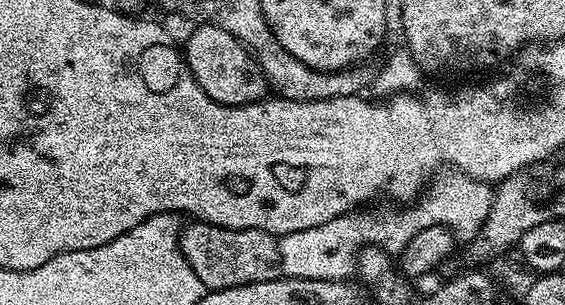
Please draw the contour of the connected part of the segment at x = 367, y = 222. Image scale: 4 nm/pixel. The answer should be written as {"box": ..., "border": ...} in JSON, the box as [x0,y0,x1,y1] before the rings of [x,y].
{"box":[279,174,494,280],"border":[[[440,174],[429,183],[426,191],[407,206],[376,208],[373,212],[357,210],[334,218],[314,230],[279,237],[280,270],[283,275],[311,280],[348,280],[355,273],[356,257],[369,244],[390,254],[399,254],[426,226],[446,226],[460,242],[471,242],[480,235],[490,214],[494,188],[489,181],[475,180],[463,174]]]}

